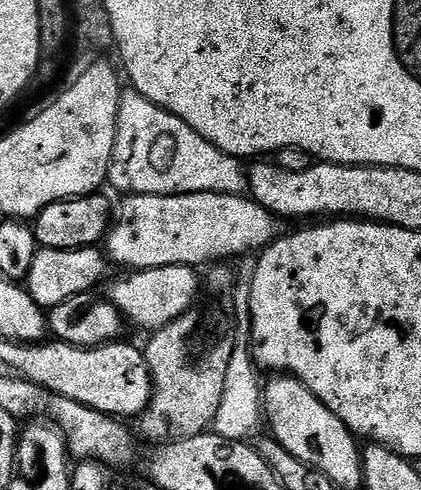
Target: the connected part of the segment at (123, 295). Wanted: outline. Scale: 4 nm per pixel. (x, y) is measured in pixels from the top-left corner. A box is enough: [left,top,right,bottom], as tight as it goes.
[106,266,202,332]

